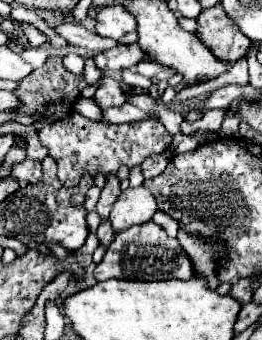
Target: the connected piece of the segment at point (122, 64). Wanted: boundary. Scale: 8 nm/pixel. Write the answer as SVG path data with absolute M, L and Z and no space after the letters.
M137 42L131 44L117 44L111 50L99 52L95 56L95 64L101 72L115 72L115 70L127 70L133 68L143 60L143 50L139 48Z

